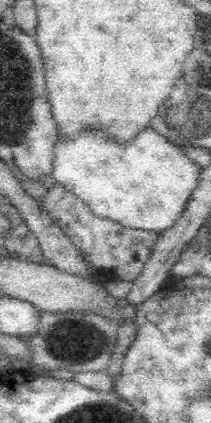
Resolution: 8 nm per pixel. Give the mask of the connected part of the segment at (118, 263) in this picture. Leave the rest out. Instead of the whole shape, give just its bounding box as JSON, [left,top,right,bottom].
[39,183,159,281]

